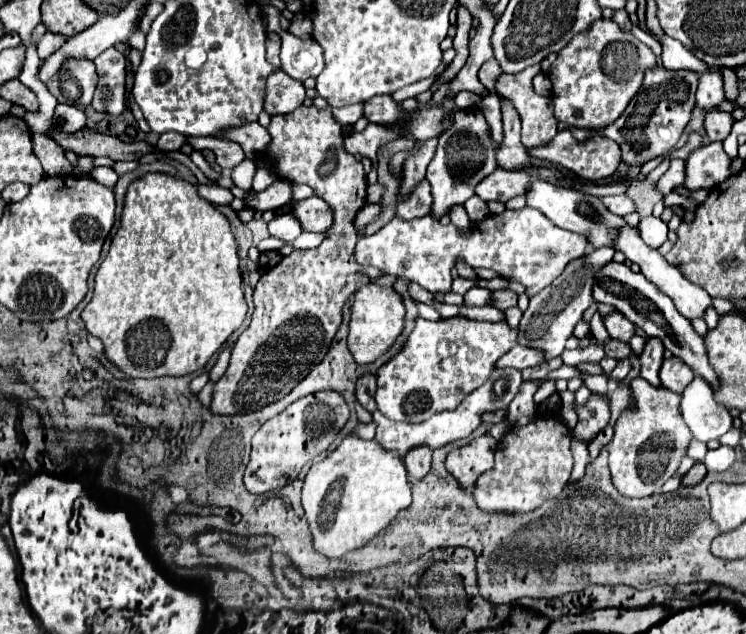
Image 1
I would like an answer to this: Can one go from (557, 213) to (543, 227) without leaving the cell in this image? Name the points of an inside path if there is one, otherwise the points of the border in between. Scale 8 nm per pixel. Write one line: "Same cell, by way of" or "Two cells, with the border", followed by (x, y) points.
Two cells, with the border (527, 206), (541, 211), (554, 225), (587, 236), (590, 249)

